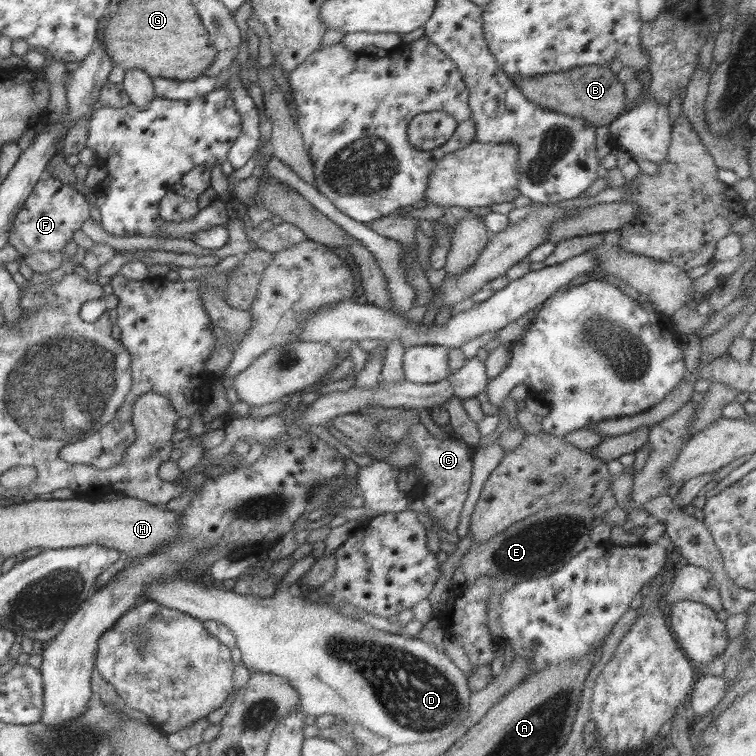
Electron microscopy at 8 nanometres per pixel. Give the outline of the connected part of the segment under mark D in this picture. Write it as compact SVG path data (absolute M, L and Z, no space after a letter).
M312 555L295 561L269 598L237 594L223 588L218 590L204 586L199 579L185 576L159 584L149 584L143 596L161 606L187 613L201 622L215 621L223 624L235 636L240 660L248 672L269 673L287 678L287 682L293 686L300 698L298 706L303 716L339 714L379 737L384 736L389 745L431 742L459 728L461 722L467 718L465 714L469 706L470 694L466 675L442 650L432 644L410 636L375 630L359 622L357 618L341 615L339 611L325 604L317 605L289 593L289 586L303 577L314 563L315 558Z

